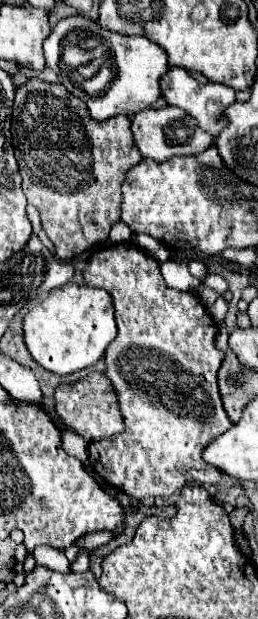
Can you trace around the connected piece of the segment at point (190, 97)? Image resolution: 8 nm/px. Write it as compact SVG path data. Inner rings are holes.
M170 65L168 73L162 75L162 79L160 79L160 95L164 97L164 101L168 105L180 107L188 115L192 115L202 125L202 129L206 129L214 137L218 135L218 129L222 125L226 125L224 121L218 121L218 117L222 115L222 109L226 109L226 105L232 105L236 101L234 89L230 89L226 85L218 85L218 83L198 83L194 77L190 77L190 73L186 69L174 67L174 65Z

